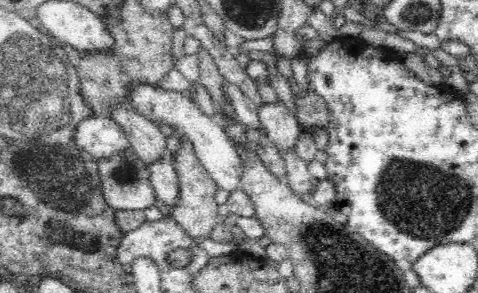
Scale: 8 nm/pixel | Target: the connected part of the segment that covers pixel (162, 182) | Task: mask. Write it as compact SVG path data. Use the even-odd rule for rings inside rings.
M163 158L150 163L150 183L154 187L157 198L163 202L165 208L171 213L172 208L176 206L178 194L180 194L178 175L173 164Z

